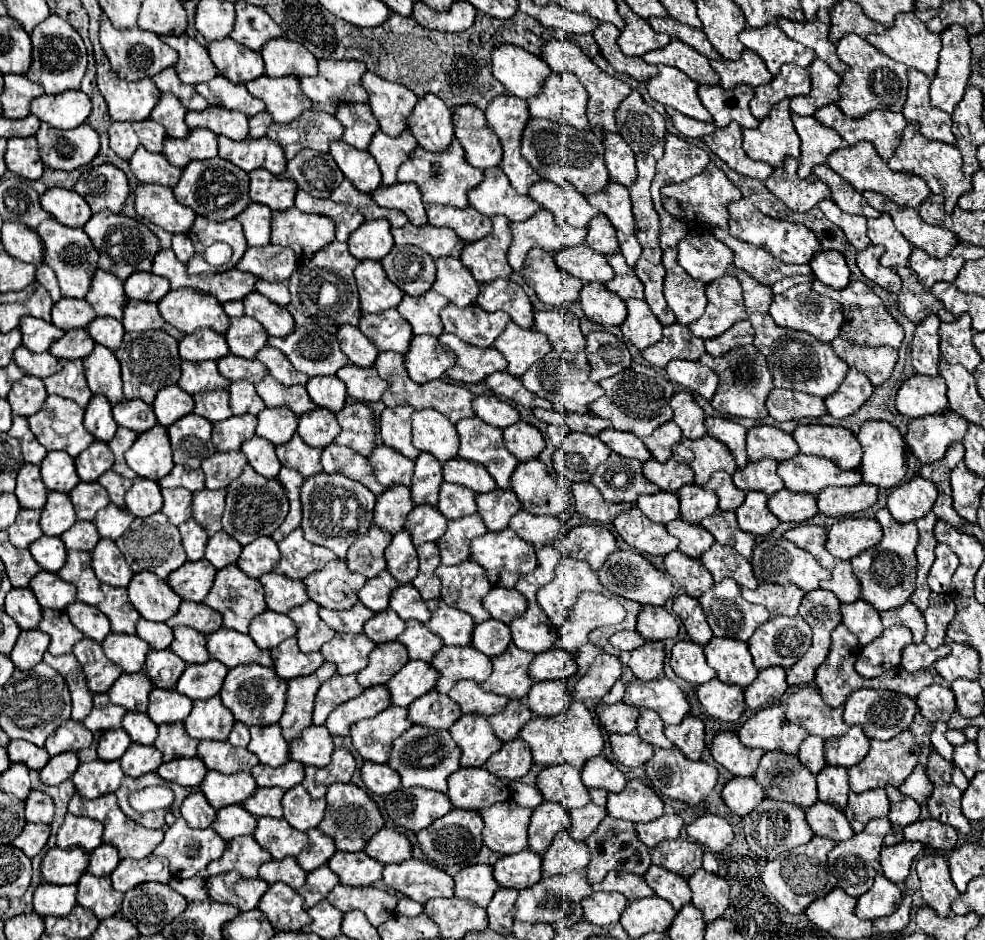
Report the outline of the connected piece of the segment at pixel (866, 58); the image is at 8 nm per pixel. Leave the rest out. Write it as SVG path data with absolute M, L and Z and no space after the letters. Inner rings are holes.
M846 33L838 45L836 45L838 57L850 67L842 75L842 83L838 85L838 107L848 115L848 117L862 117L872 109L886 109L886 111L902 111L902 105L906 101L906 89L908 89L908 67L888 59L882 51L874 49L870 43L866 43L864 37L856 33Z

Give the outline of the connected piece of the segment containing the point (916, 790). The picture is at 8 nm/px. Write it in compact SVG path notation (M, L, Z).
M918 765L914 769L914 773L898 787L904 795L916 799L918 803L924 803L930 797L930 779L926 775L926 771Z

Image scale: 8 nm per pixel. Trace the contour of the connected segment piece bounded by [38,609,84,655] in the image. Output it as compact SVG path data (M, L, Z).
M44 609L44 617L42 617L38 629L50 635L50 647L48 647L48 651L50 651L52 655L70 653L72 647L84 637L82 631L78 631L78 629L70 623L66 611Z

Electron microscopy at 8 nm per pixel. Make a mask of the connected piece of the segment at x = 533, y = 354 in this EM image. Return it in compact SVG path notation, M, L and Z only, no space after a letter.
M514 321L506 325L502 335L496 337L494 345L508 359L508 373L522 377L532 363L542 359L550 349L550 341L544 333L536 329L522 329Z

